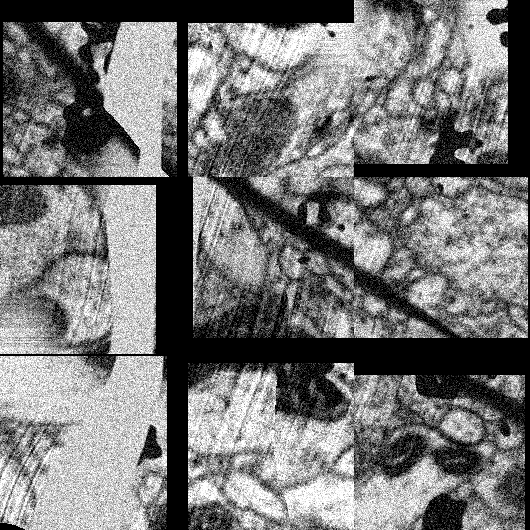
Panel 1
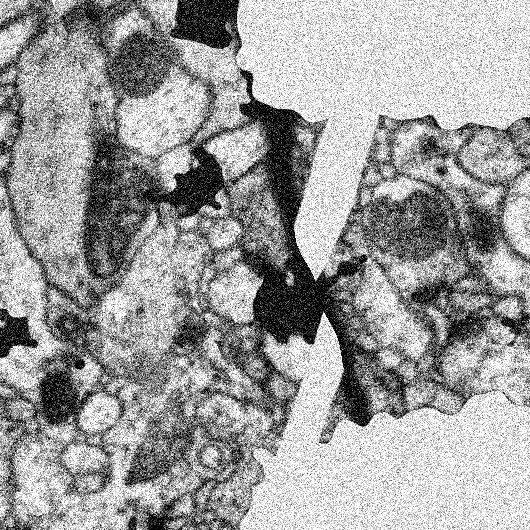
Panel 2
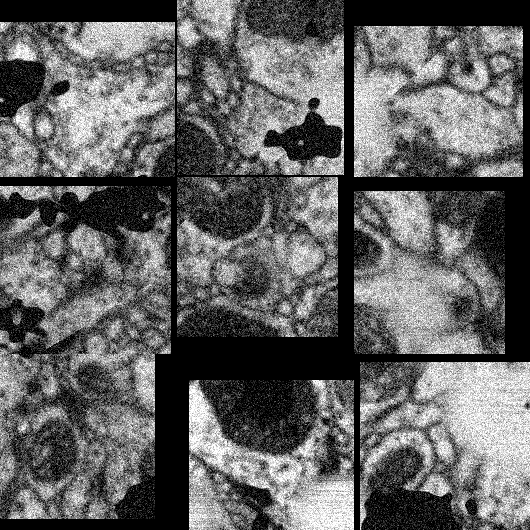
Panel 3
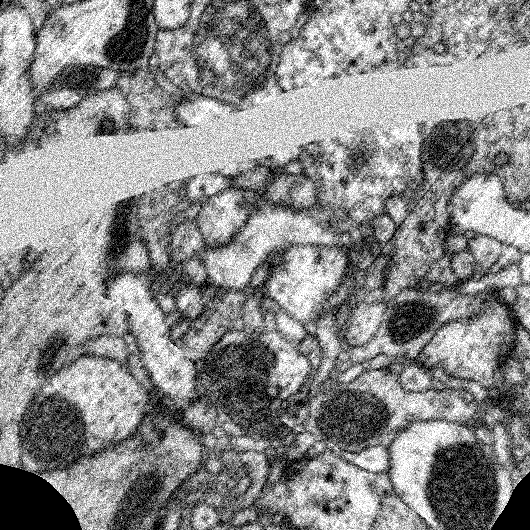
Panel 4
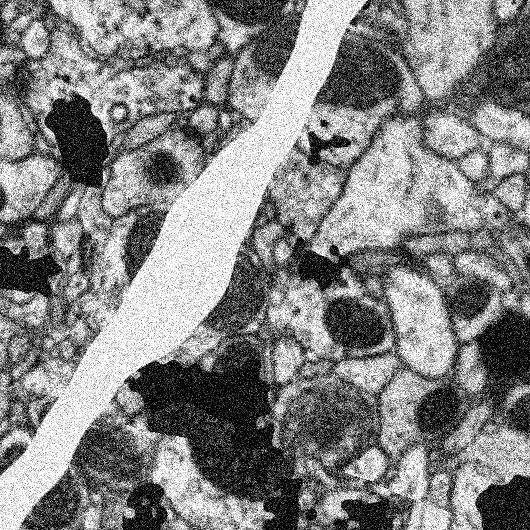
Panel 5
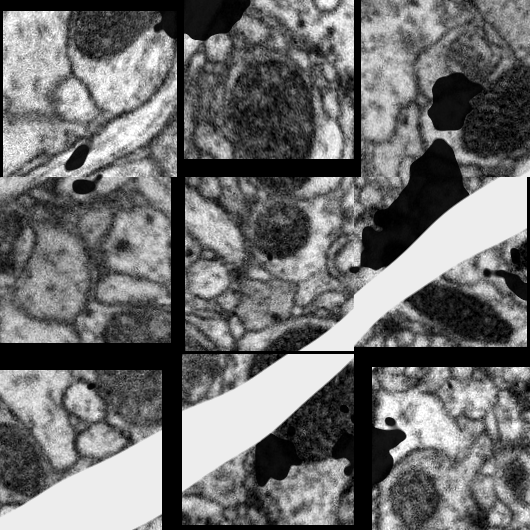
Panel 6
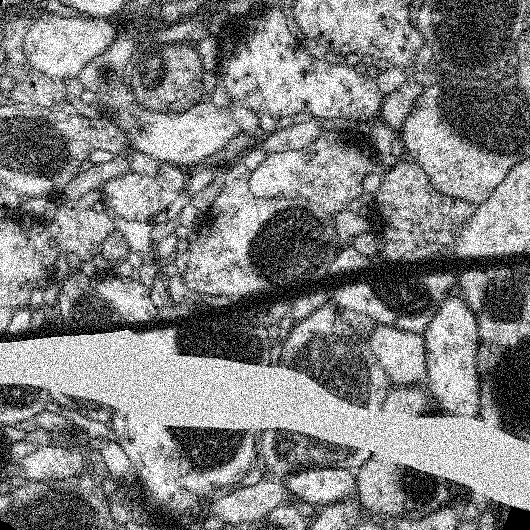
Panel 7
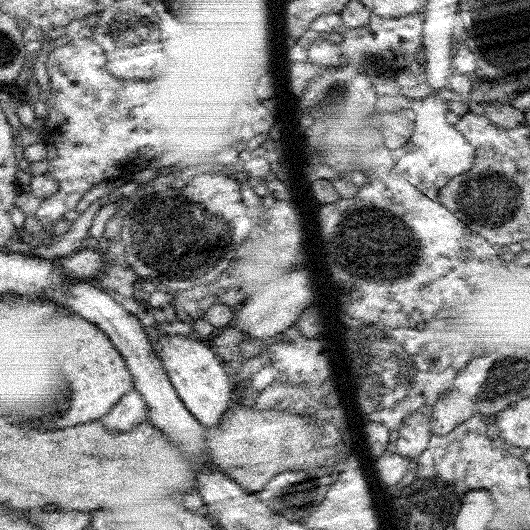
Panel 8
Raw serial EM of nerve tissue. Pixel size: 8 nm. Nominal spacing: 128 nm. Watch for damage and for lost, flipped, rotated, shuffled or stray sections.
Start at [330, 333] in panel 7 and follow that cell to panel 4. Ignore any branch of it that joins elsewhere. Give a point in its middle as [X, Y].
[240, 17]

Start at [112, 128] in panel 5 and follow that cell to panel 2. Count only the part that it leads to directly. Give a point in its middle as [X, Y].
[424, 151]

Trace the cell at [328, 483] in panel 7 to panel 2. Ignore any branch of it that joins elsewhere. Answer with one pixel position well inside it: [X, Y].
[97, 415]

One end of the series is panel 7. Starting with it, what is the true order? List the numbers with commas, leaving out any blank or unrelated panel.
7, 5, 3, 6, 8, 4, 1, 2

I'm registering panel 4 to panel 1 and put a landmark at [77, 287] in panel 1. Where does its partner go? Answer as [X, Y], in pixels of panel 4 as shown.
[102, 405]

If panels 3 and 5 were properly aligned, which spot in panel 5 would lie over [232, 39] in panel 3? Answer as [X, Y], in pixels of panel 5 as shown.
[241, 74]

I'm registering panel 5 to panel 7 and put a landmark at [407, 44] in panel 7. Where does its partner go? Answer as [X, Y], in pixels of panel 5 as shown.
[205, 21]

